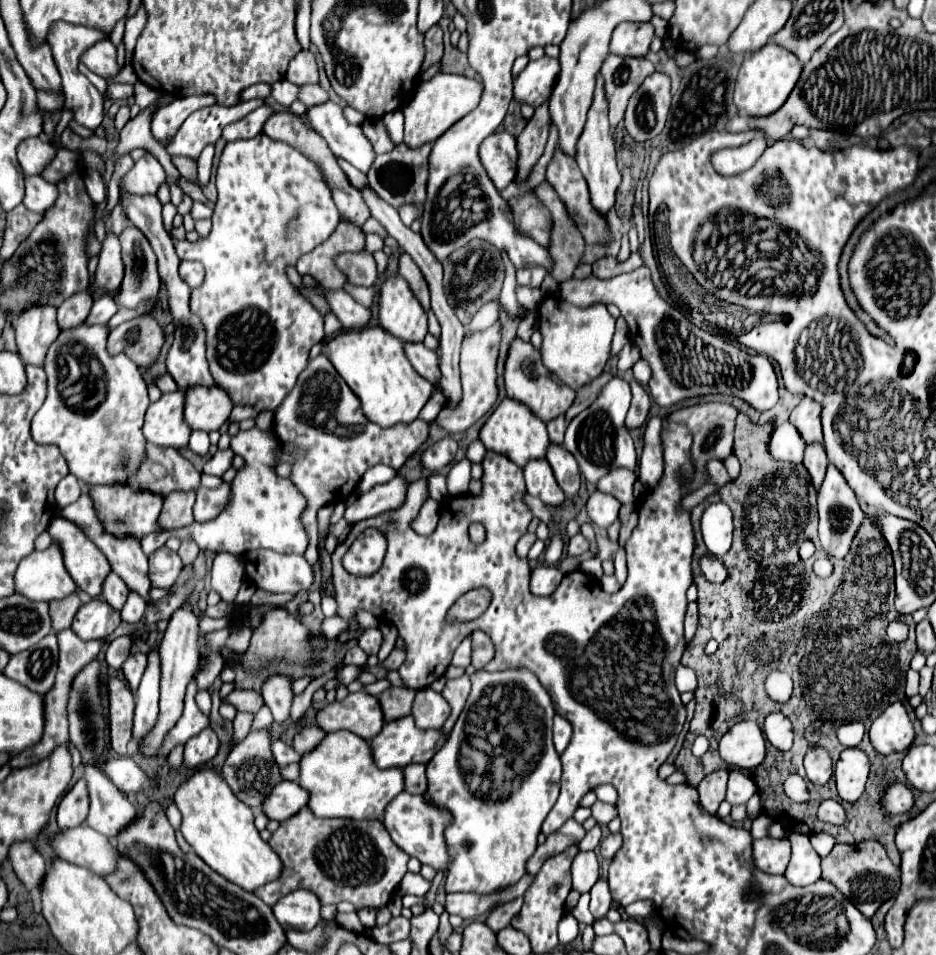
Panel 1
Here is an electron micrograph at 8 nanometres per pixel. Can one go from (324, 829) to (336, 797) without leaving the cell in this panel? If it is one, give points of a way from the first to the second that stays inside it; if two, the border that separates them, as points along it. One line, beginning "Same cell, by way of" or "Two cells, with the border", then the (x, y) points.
Two cells, with the border (307, 805), (309, 807), (309, 810), (311, 810), (312, 815), (315, 815), (319, 818), (381, 820)

